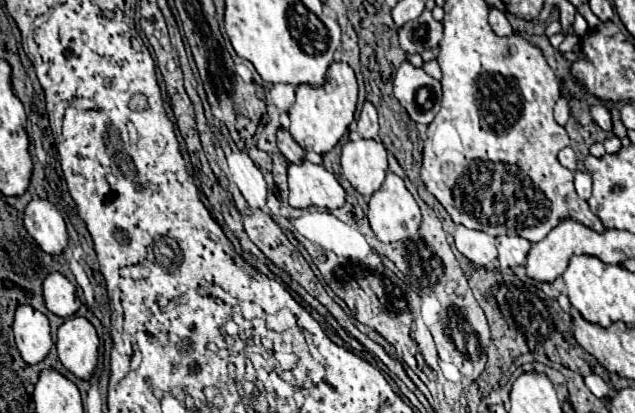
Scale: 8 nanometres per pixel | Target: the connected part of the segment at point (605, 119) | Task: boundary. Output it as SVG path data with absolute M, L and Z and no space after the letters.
M600 103L592 105L592 107L590 107L590 115L592 115L592 119L594 119L594 121L604 129L604 131L612 131L610 111L608 111L604 105L600 105Z

